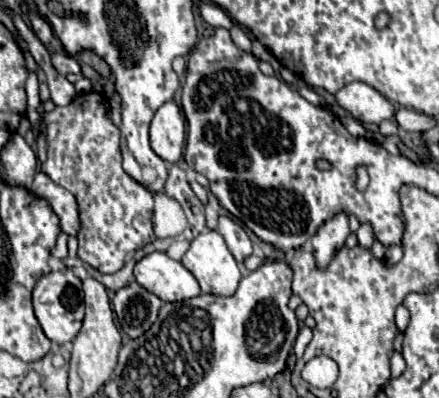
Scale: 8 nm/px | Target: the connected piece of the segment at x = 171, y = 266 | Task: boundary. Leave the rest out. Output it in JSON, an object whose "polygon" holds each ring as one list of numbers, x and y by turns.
{"polygon":[[150,253,134,267,136,281,166,303,178,303,200,295,196,277,166,253]]}

